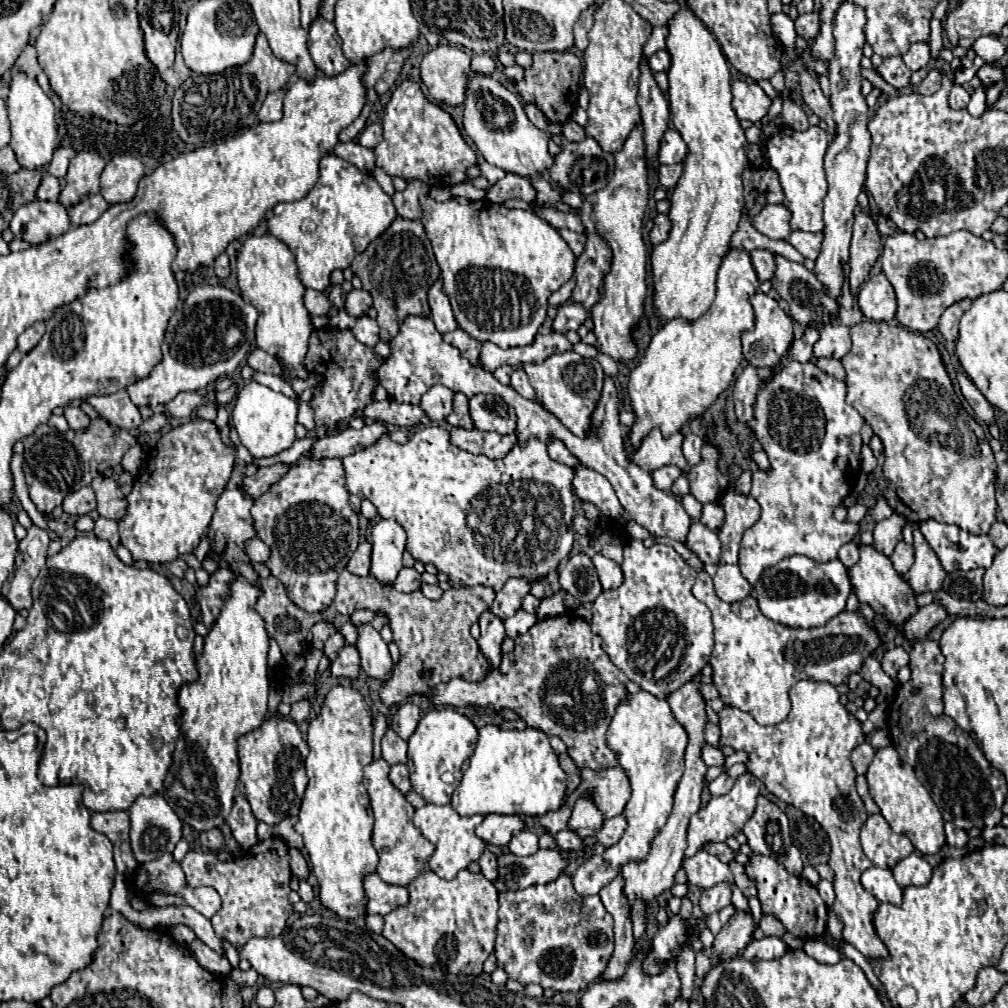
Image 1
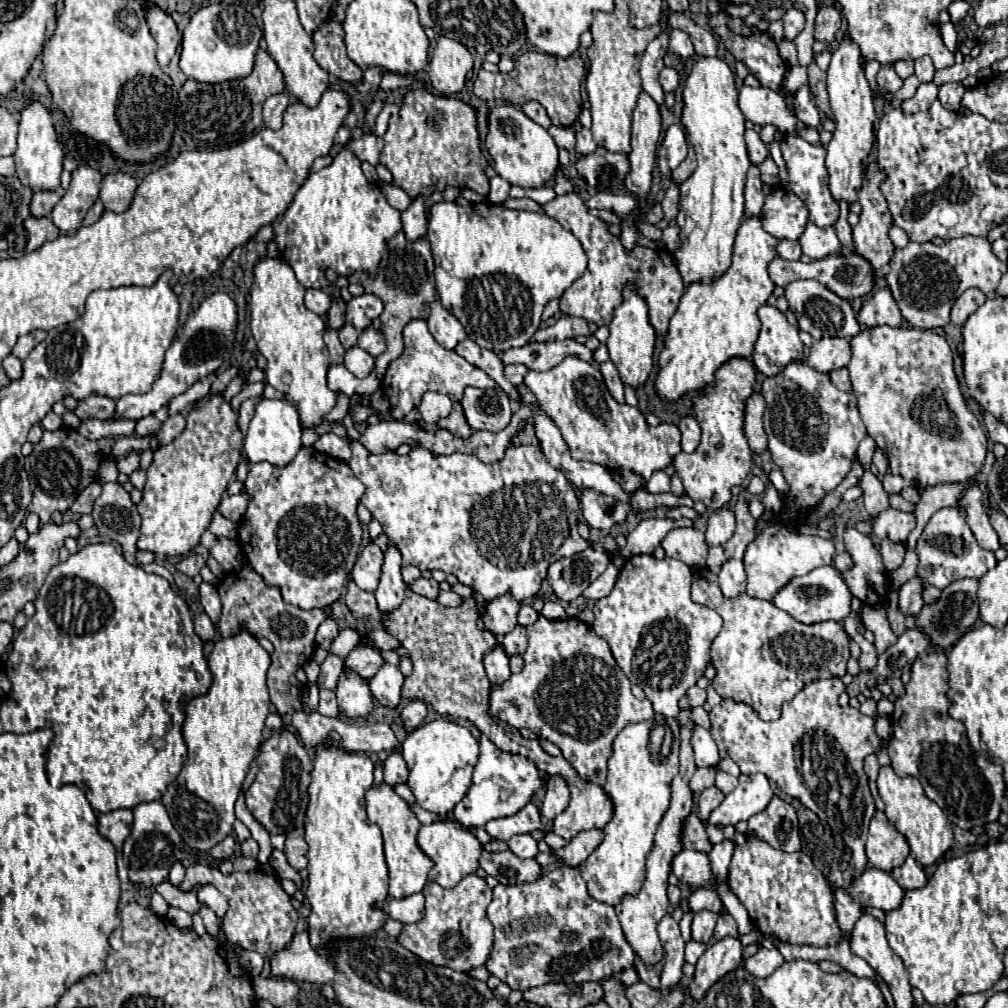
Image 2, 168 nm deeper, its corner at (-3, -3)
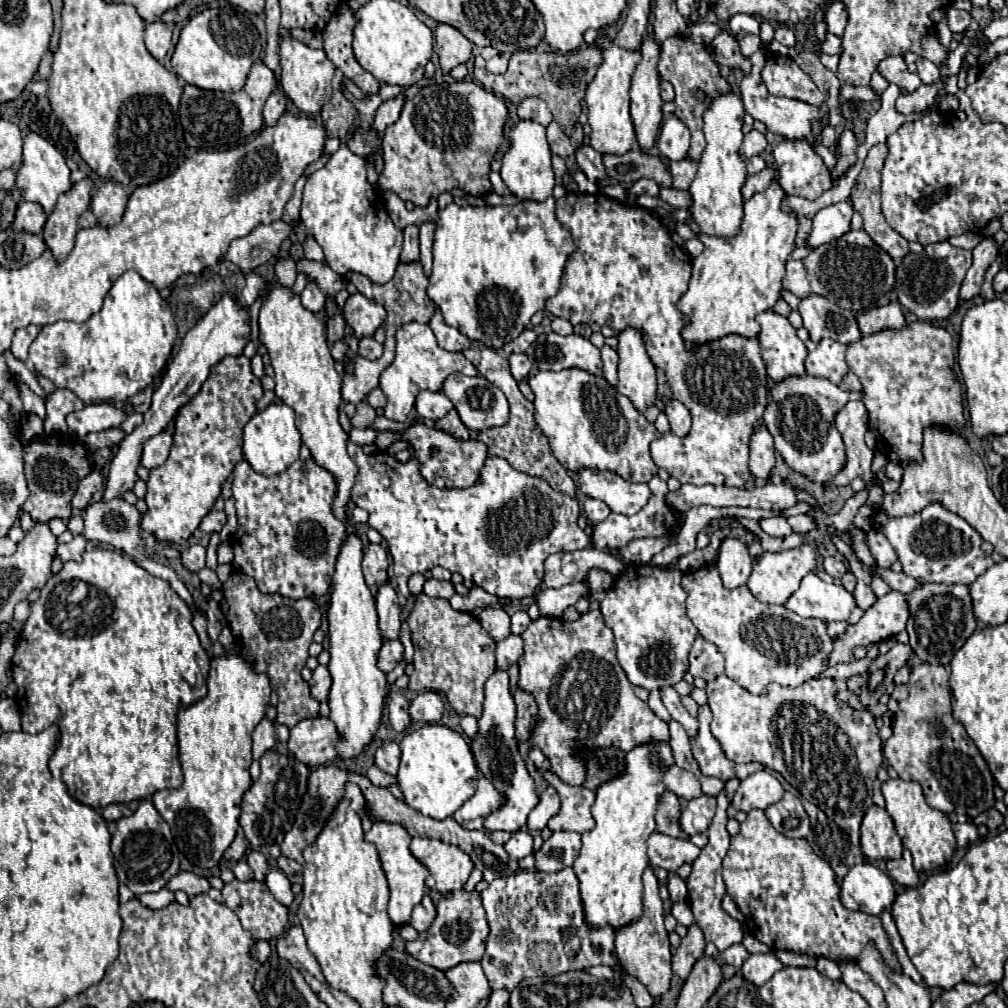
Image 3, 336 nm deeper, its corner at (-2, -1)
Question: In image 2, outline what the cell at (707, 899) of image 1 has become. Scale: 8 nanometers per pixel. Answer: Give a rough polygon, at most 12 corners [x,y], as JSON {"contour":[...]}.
{"contour":[[697,912],[691,938],[707,944],[713,936],[717,914]]}

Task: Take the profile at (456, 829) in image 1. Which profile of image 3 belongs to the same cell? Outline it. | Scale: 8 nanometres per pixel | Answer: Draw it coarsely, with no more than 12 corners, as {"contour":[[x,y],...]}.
{"contour":[[412,838],[434,890],[464,888],[474,864],[458,846]]}

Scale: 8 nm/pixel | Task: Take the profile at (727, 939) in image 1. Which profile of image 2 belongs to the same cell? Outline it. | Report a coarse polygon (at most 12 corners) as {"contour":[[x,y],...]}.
{"contour":[[723,938],[695,966],[689,994],[699,1002],[741,964],[743,946]]}

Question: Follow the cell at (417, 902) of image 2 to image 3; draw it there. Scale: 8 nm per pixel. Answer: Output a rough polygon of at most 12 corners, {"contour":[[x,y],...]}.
{"contour":[[428,894],[414,906],[410,924],[418,932],[426,930],[436,916]]}

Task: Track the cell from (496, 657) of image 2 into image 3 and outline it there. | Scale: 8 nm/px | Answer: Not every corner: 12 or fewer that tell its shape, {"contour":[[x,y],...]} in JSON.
{"contour":[[508,672],[486,682],[470,748],[506,804],[488,832],[518,832],[538,792],[516,746]]}

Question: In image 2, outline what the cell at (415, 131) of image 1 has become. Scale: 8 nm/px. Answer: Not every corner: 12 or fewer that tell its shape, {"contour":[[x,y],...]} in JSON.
{"contour":[[409,90],[381,164],[413,200],[489,194],[477,110]]}

